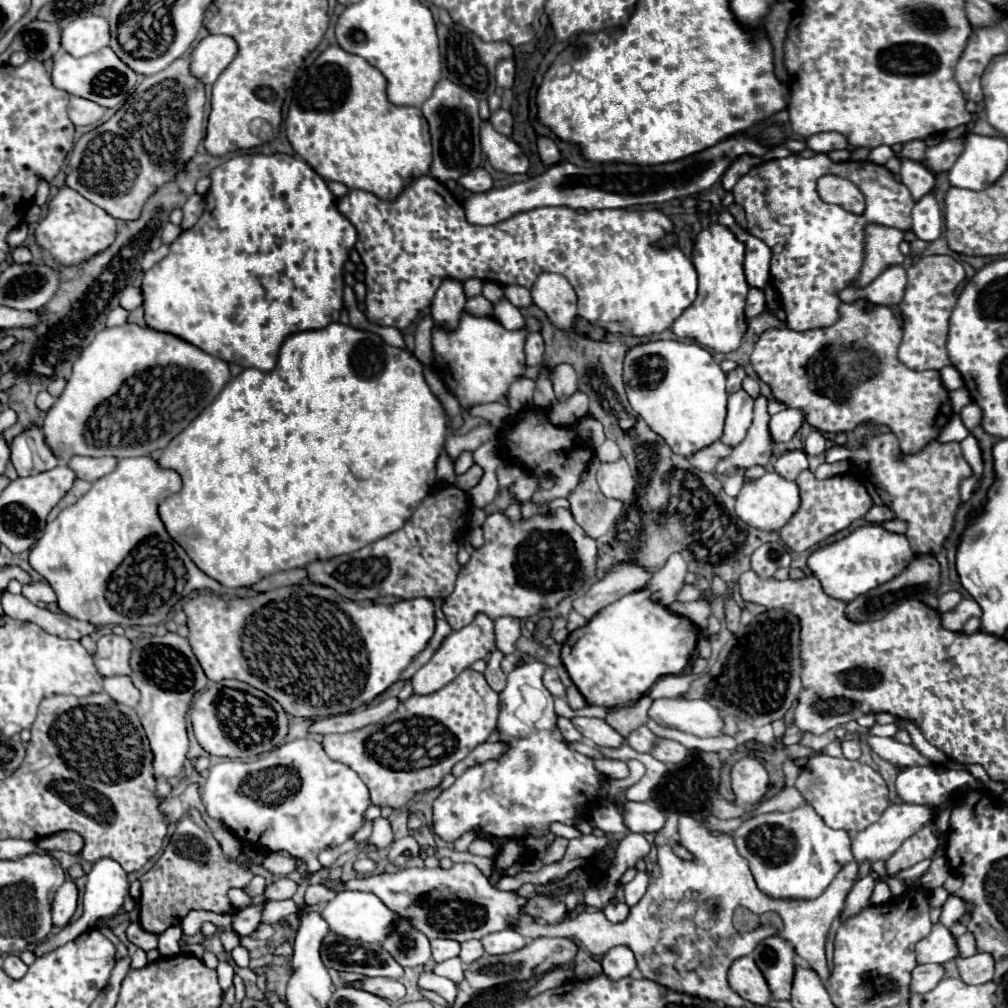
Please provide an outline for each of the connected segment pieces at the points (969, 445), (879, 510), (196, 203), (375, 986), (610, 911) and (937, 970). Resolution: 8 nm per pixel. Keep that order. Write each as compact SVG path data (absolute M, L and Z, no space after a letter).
M967 435L961 441L961 453L967 459L967 463L973 467L973 473L975 473L973 479L977 479L977 475L983 473L983 457L981 457L981 447L973 435Z
M887 505L871 507L871 509L865 513L865 521L867 521L867 523L883 523L883 521L889 521L889 519L893 519L893 511L891 511Z
M191 195L191 199L187 199L187 203L181 207L183 211L183 223L181 227L183 229L189 229L197 223L197 219L201 217L201 211L203 211L203 197L201 195Z
M365 975L357 981L351 981L349 985L355 989L361 989L361 991L379 995L381 999L387 999L387 1001L399 1001L405 997L403 983L399 983L397 979L389 979L389 977L367 977Z
M613 899L605 909L603 909L605 917L611 921L611 923L621 923L627 919L629 915L629 907L625 903L617 903L617 899Z
M917 965L911 971L911 993L927 993L943 979L941 965Z

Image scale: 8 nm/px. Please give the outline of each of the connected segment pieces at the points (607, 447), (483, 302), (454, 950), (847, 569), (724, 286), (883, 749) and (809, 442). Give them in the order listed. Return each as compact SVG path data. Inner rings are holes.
M605 439L605 443L597 449L597 457L599 457L601 461L615 461L615 459L621 457L621 451L619 451L619 447L617 447L615 441Z
M477 295L477 297L471 297L467 299L467 305L465 309L473 315L491 315L493 313L493 305L483 297L483 295Z
M431 939L431 949L433 949L433 959L437 963L459 955L459 943L453 939Z
M863 525L845 539L813 551L809 557L809 569L821 581L827 595L849 603L855 597L891 581L907 567L907 563L911 563L913 557L915 553L911 551L905 535L889 533L881 525Z
M715 223L703 229L693 247L693 265L699 275L699 295L681 317L673 323L673 333L679 339L693 339L715 353L731 353L739 349L741 339L747 331L745 299L749 285L743 273L745 245L723 225Z
M869 731L857 733L857 737L865 739L867 745L881 759L893 763L895 767L915 767L915 765L931 765L931 767L935 767L935 763L931 763L929 759L925 759L923 755L919 755L915 747L903 745L903 743L891 739L891 737L877 737L877 735L871 735Z
M811 431L805 439L805 453L807 455L821 455L827 451L827 443L825 443L825 437L821 431Z

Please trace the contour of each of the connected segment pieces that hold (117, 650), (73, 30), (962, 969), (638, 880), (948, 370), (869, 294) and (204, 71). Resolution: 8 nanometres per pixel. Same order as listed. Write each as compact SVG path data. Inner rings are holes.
M101 635L97 639L97 653L93 655L95 667L101 675L131 675L129 667L129 655L131 655L131 641L123 635Z
M89 15L71 21L61 33L61 47L73 57L95 53L109 45L109 23L105 17Z
M955 955L955 963L959 969L959 975L965 983L969 985L979 985L987 983L993 979L993 957L961 957Z
M645 871L637 873L635 879L633 879L631 883L627 883L623 889L625 889L625 903L627 903L629 907L633 907L635 903L639 903L639 899L641 899L641 897L645 895L645 891L647 891L647 873L645 873Z
M947 365L947 367L939 369L939 375L941 375L943 387L947 387L947 391L955 391L955 389L963 387L963 379L961 379L959 371L953 365Z
M889 265L869 287L865 289L843 289L839 291L839 299L851 303L855 299L869 299L877 305L897 305L903 299L907 285L907 275L903 265ZM857 293L857 295L855 295Z
M207 35L189 55L191 75L199 79L205 87L211 87L219 73L233 61L237 53L237 43L227 35Z

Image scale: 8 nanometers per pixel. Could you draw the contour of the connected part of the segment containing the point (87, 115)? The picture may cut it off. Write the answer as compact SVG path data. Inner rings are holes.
M71 97L69 101L69 119L73 125L95 125L103 117L105 109L95 101L83 97Z

